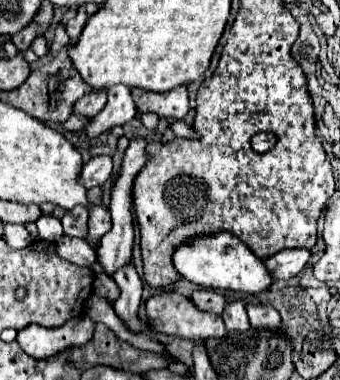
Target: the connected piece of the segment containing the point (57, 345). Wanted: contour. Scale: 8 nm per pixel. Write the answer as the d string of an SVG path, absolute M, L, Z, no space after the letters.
M82 315L68 319L64 327L56 327L56 329L46 329L40 325L24 327L22 331L18 331L16 341L30 357L38 359L38 355L50 357L72 345L84 345L92 337L92 333L94 333L92 319Z

